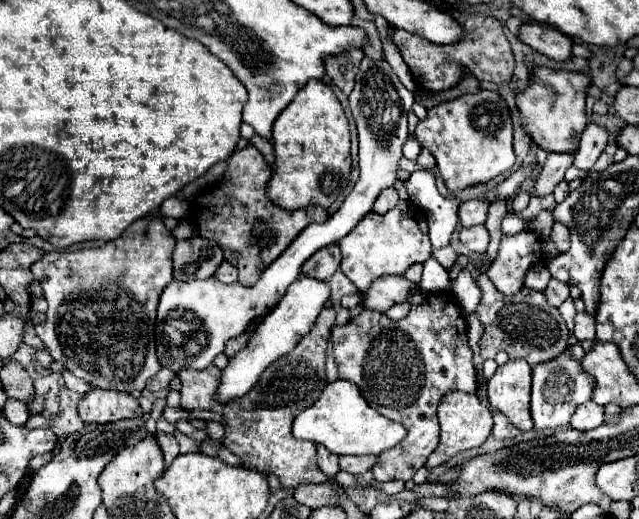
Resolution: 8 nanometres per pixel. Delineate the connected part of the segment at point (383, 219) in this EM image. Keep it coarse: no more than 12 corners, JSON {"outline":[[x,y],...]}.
{"outline":[[410,200],[366,214],[338,242],[340,270],[364,292],[432,250]]}

